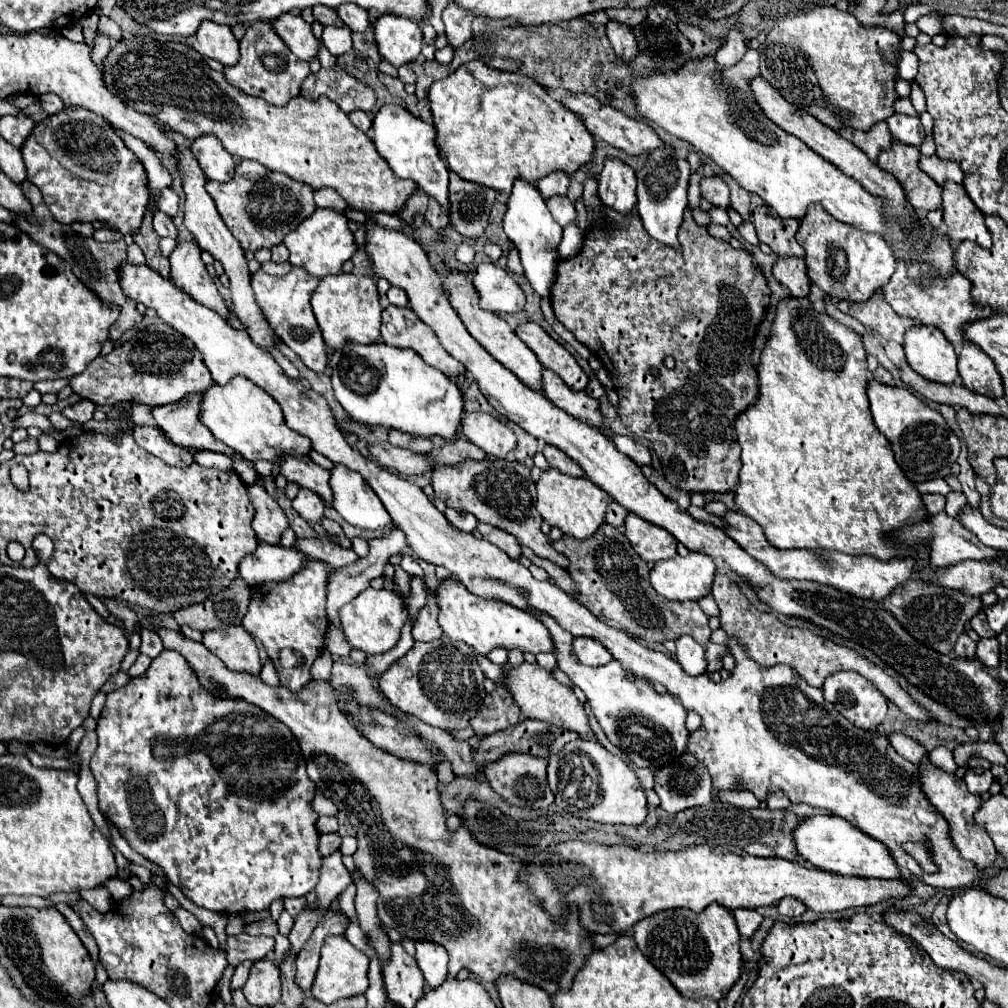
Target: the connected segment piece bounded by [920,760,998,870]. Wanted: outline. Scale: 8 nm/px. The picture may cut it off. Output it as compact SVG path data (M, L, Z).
M924 760L920 764L920 772L922 772L920 786L924 786L924 794L928 796L932 806L936 806L936 810L940 810L940 814L944 814L944 818L948 820L952 842L954 842L956 850L960 852L960 856L974 862L974 866L978 870L984 870L984 868L992 866L996 856L998 856L998 852L994 848L994 842L988 838L988 834L984 830L980 830L974 824L974 818L972 818L974 812L980 806L980 796L970 794L964 780L958 780L954 774L948 774L948 772L936 768L934 764L930 764L930 760Z

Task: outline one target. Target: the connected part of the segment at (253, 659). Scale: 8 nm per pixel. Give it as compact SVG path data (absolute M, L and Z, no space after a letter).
M230 626L226 630L204 632L202 644L216 654L230 670L260 674L262 662L252 636L242 626Z

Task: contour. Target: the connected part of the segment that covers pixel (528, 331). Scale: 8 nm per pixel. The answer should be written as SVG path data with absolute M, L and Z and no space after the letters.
M522 322L516 328L516 336L526 342L526 346L538 356L544 368L558 374L572 390L584 390L588 384L586 372L574 360L574 356L556 342L540 324L536 322Z

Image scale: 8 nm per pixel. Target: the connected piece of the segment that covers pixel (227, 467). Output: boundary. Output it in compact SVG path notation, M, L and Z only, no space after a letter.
M209 450L197 451L194 461L201 466L217 468L221 471L233 471L233 462L230 457Z

